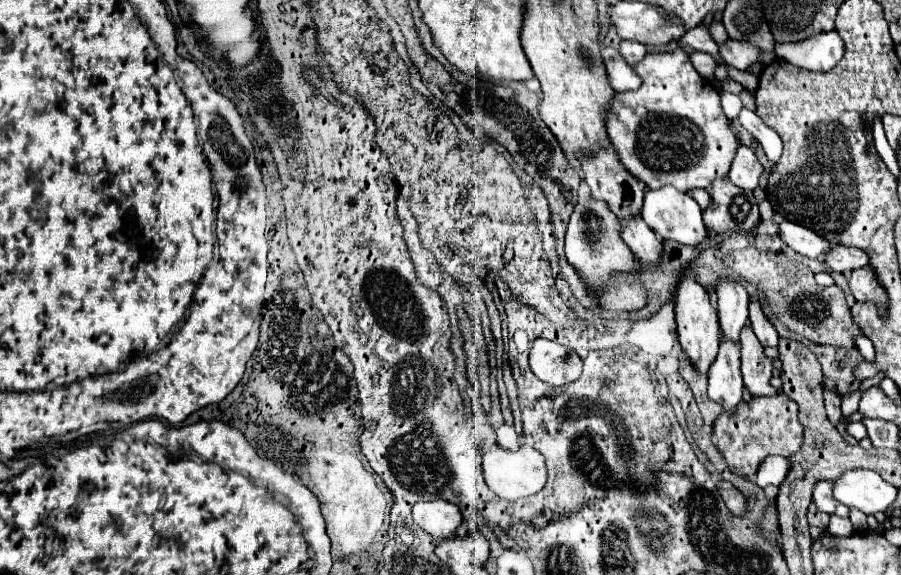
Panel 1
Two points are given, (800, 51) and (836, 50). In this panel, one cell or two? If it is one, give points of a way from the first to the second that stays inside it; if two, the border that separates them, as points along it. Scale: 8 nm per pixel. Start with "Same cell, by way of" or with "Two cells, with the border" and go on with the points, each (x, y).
Same cell, by way of (835, 44)

